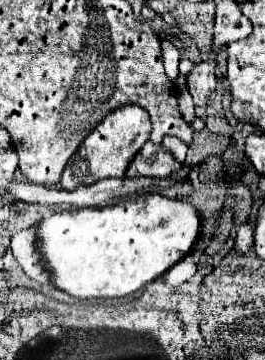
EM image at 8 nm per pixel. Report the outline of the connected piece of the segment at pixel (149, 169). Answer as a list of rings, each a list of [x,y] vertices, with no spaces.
[[[146,142],[140,152],[130,162],[126,176],[148,176],[148,178],[170,178],[174,176],[182,164],[162,146],[154,142]]]

